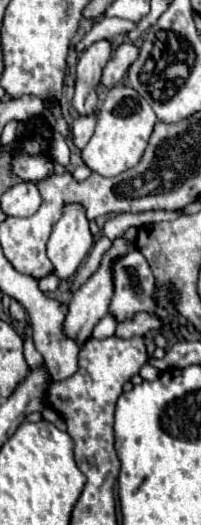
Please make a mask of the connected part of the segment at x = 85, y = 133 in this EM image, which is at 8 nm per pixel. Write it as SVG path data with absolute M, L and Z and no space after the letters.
M97 110L89 116L77 116L73 120L71 132L73 132L73 142L75 142L77 148L83 148L91 140L91 136L95 132L95 126L97 126Z

